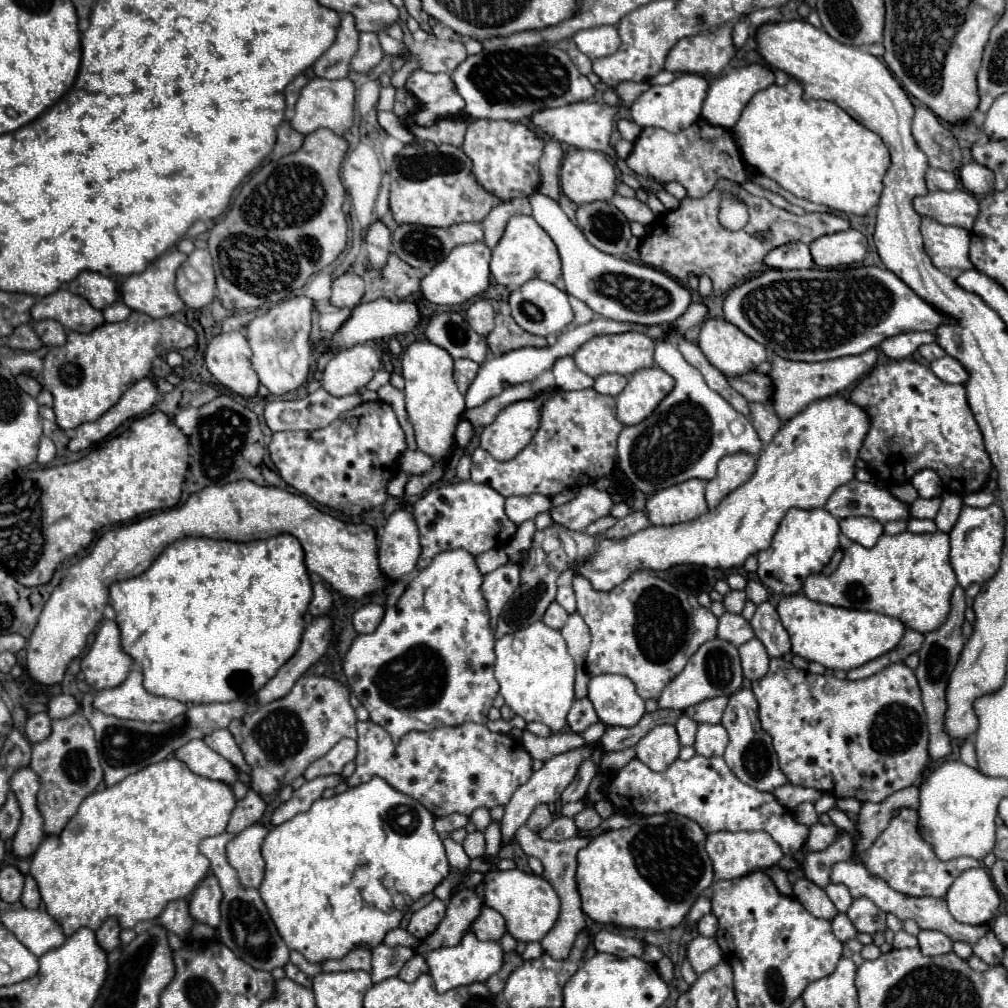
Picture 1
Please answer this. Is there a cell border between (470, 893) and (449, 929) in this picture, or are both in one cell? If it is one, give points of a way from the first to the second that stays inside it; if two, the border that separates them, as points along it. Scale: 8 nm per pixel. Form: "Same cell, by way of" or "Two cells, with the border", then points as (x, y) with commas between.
Same cell, by way of (465, 913)

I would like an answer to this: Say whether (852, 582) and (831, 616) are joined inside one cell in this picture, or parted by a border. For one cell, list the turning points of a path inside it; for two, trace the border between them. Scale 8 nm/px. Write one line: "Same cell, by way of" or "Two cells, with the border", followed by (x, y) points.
Two cells, with the border (802, 592), (810, 600), (814, 600), (814, 602), (854, 610), (879, 612), (892, 618), (898, 618), (907, 629)

